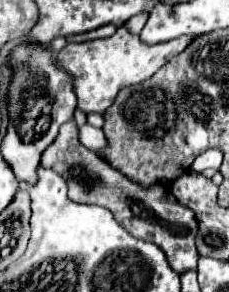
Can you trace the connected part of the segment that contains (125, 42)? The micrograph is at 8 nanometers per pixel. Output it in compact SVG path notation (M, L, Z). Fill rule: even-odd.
M119 27L113 37L107 39L95 39L85 43L67 43L59 51L59 65L69 71L75 81L75 93L77 93L77 109L81 109L85 115L89 113L105 113L107 107L115 101L117 93L127 87L145 81L157 69L161 69L171 57L181 53L193 37L177 37L167 43L159 45L145 45L137 35L131 35L125 27Z

